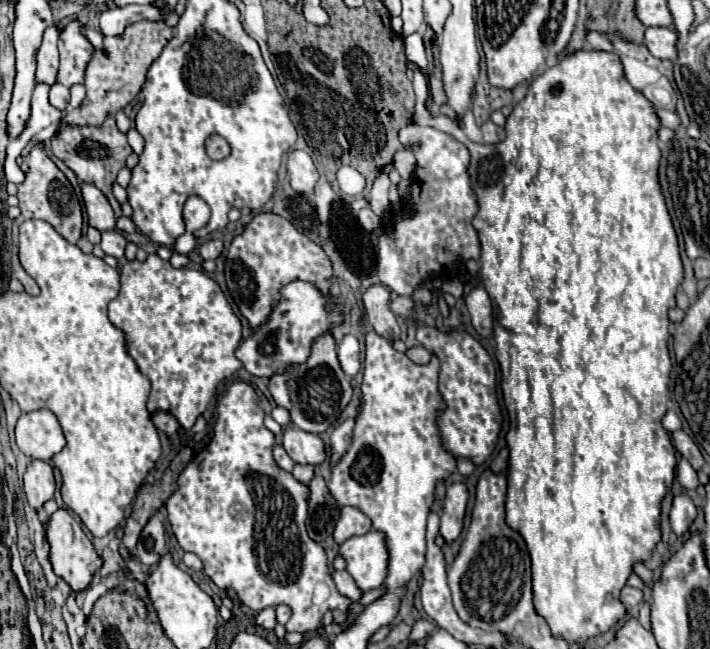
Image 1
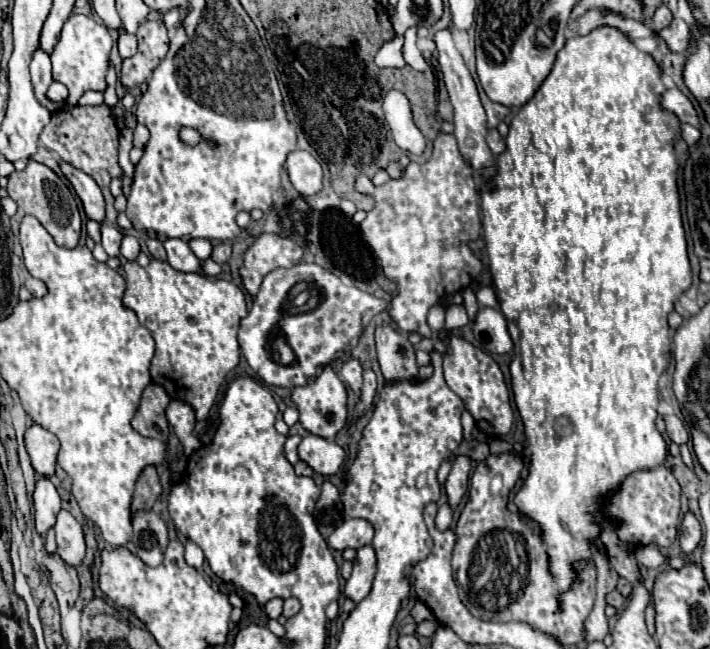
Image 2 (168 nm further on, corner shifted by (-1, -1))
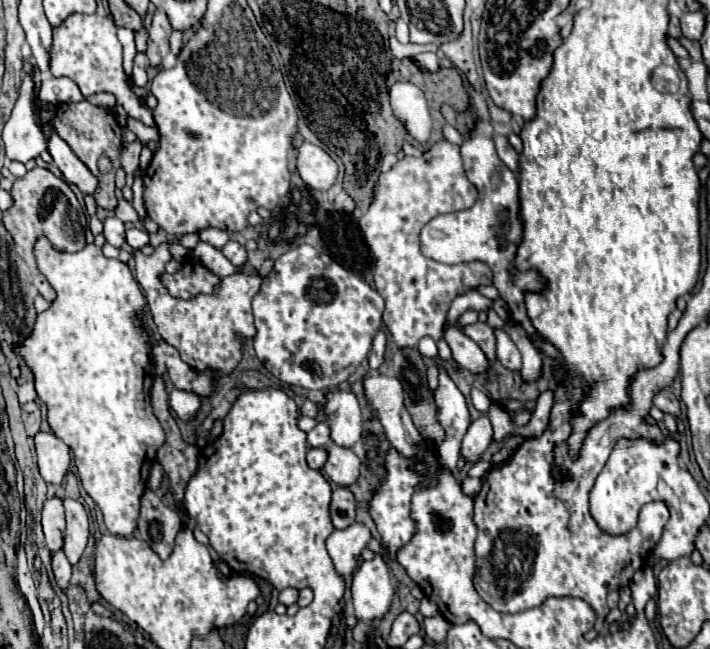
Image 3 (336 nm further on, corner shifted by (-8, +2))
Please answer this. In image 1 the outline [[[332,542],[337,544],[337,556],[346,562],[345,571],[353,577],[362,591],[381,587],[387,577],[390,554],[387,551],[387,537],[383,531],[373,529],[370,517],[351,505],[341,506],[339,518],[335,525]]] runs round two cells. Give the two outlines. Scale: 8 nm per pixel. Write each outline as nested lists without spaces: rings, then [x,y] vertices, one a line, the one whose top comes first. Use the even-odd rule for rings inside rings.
[[[351,505],[341,506],[331,541],[340,546],[350,537],[365,535],[373,528],[370,517]]]
[[[372,528],[365,535],[350,537],[337,550],[337,556],[346,562],[345,571],[362,591],[381,587],[387,577],[390,559],[383,531]]]

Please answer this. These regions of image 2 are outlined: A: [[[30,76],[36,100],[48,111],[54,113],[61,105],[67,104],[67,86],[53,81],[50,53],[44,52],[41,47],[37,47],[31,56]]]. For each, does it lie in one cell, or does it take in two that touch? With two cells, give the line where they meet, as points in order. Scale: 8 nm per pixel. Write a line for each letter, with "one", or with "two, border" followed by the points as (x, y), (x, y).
A: two, border (54, 81), (47, 88), (45, 94), (52, 101), (60, 105)

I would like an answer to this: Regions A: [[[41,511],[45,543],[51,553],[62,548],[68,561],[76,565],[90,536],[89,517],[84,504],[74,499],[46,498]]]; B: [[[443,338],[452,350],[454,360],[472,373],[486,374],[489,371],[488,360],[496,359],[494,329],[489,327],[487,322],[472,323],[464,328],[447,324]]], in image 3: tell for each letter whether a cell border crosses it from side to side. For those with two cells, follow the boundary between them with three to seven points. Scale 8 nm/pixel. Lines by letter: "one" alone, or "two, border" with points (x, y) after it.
A: two, border (63, 500), (65, 527), (62, 547)
B: two, border (461, 328), (478, 345), (487, 360)

